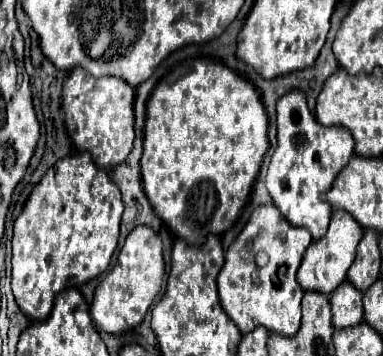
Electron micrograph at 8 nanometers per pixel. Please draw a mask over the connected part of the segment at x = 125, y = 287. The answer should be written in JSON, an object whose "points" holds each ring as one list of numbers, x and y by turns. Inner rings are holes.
{"points":[[147,226,133,228,125,240,125,246,121,248,115,268,109,272,109,276,103,278,103,282,95,290,91,318,97,330,107,334,123,334,141,324,147,308,161,290,163,274,165,262,161,252,161,238]]}

